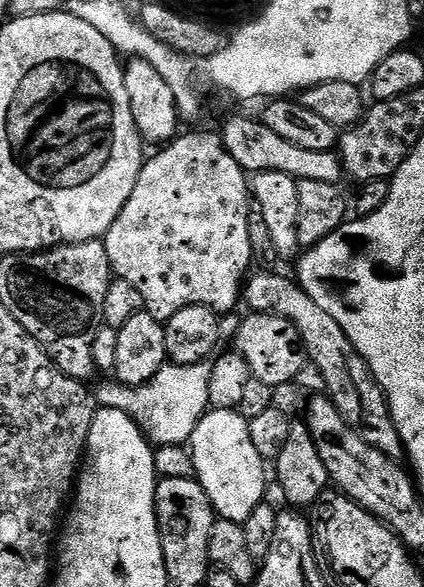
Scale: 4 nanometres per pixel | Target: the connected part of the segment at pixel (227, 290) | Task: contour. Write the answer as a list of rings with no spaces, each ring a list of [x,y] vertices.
[[[218,132],[185,133],[176,136],[173,141],[166,142],[160,148],[163,150],[152,161],[151,158],[144,160],[143,170],[137,179],[137,187],[133,187],[133,195],[129,195],[125,207],[117,215],[113,227],[109,227],[105,238],[112,274],[118,280],[133,283],[133,287],[137,287],[137,291],[141,291],[144,310],[152,313],[158,321],[164,323],[173,315],[177,315],[177,311],[181,311],[185,307],[197,307],[198,305],[204,305],[215,313],[226,315],[238,301],[240,304],[245,282],[253,269],[251,265],[253,265],[254,253],[249,239],[249,207],[253,200],[253,194],[249,184],[249,174],[242,169],[237,163],[237,159],[233,159],[233,155],[224,147],[223,138]]]

